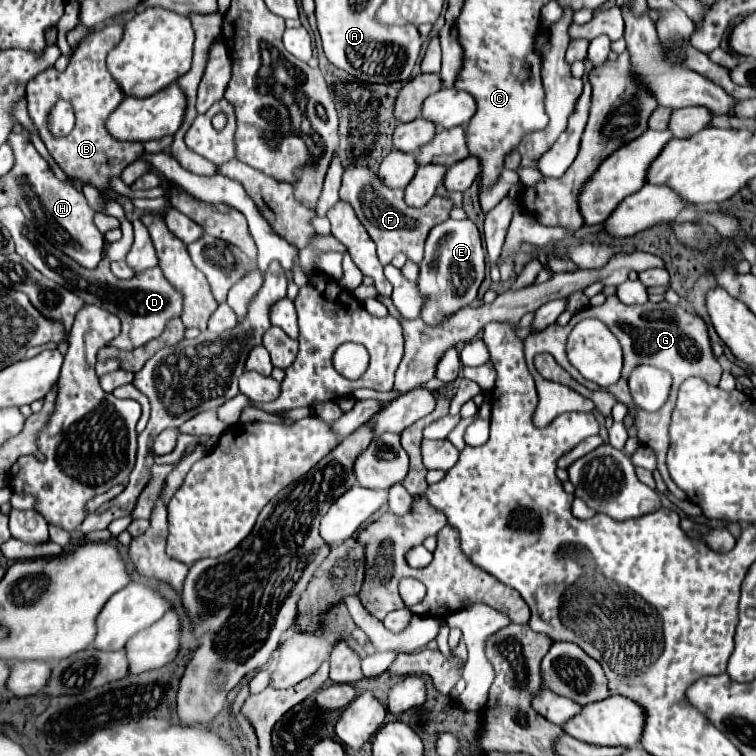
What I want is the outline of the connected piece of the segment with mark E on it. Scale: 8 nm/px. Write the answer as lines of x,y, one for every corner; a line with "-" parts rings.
446,219
444,223
436,225
426,239
424,259
420,263
418,293
424,299
420,319
426,325
440,325
450,315
454,315
456,311
460,311
462,307
470,305
476,299
482,279
484,279
484,249
478,227
470,219
464,221

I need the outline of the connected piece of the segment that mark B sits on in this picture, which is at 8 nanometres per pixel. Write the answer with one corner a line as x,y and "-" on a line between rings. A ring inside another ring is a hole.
120,23
106,25
98,31
92,31
76,49
72,55
66,71
56,71
54,67
38,73
32,77
26,85
26,97
28,97
28,113
32,123
38,129
38,135
42,137
48,153
54,157
58,167
72,179
80,179
82,183
92,183
98,189
110,189
110,179
120,177
122,171
140,159
144,155
142,143
122,143
114,141
106,133
106,117
120,105
124,93
112,79
112,75
106,69
106,55
108,51
118,45
122,39
124,27
-
58,99
66,99
72,103
76,113
76,125
68,137
56,139
46,129
46,115
52,109
52,105

